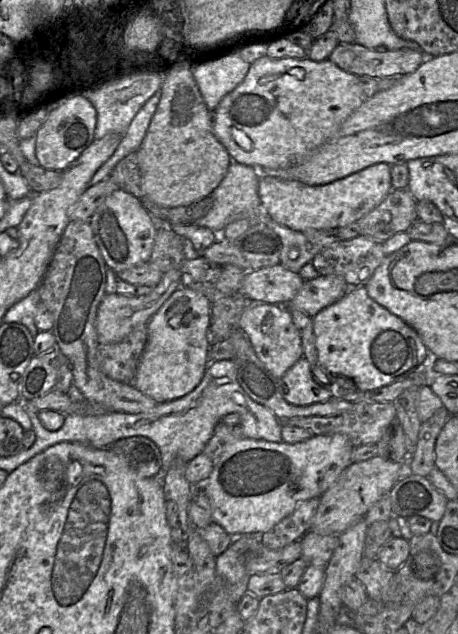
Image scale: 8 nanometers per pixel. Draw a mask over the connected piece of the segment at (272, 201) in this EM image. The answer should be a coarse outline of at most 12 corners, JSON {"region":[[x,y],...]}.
{"region":[[381,162],[324,185],[262,173],[262,209],[292,230],[355,223],[392,191]]}

